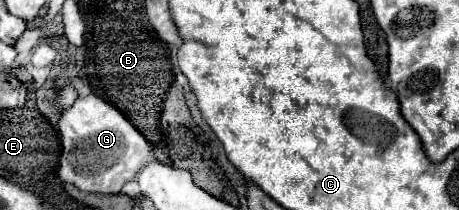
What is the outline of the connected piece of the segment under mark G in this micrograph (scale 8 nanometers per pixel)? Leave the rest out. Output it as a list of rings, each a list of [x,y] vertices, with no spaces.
[[[90,92],[64,108],[58,118],[62,154],[58,176],[62,182],[74,184],[82,192],[120,194],[128,180],[152,160],[150,143],[116,110],[112,104]]]

